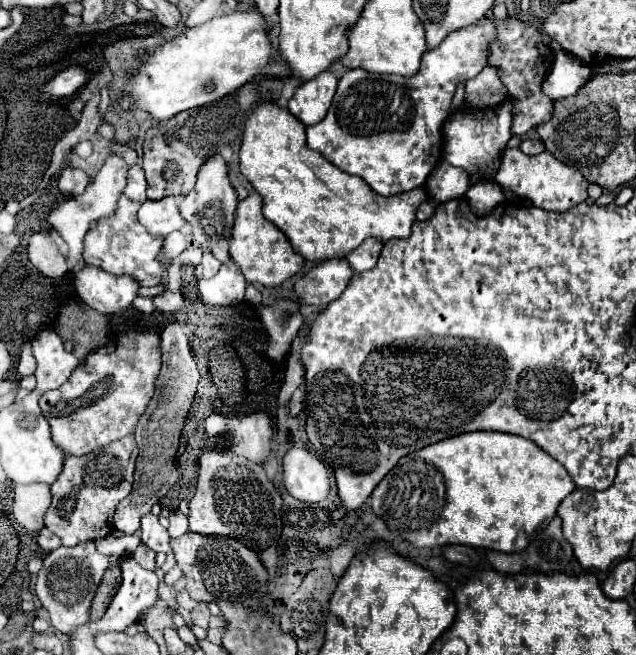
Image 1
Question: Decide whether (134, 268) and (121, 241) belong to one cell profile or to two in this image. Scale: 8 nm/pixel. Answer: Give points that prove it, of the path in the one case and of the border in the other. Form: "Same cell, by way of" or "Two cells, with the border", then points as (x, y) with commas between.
Same cell, by way of (122, 257)

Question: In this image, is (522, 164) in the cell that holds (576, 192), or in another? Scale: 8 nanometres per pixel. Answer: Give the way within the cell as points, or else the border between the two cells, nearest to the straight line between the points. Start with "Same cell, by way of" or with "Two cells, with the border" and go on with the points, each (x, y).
Same cell, by way of (538, 176)

